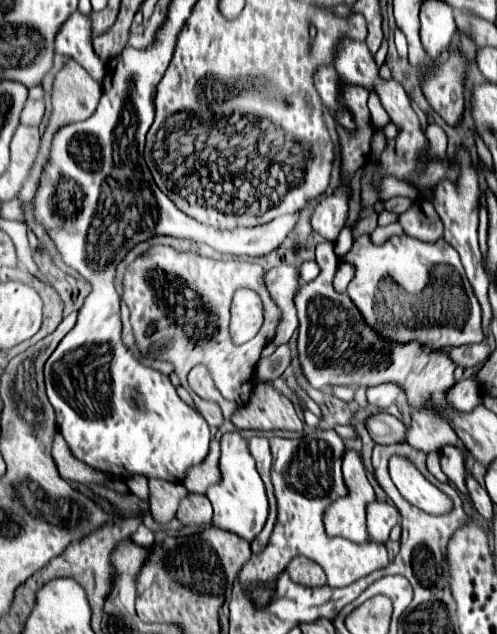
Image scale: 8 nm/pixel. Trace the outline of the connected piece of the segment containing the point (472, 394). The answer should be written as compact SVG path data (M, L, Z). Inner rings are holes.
M463 379L449 389L447 401L453 403L457 411L473 411L481 403L481 391L473 379Z

